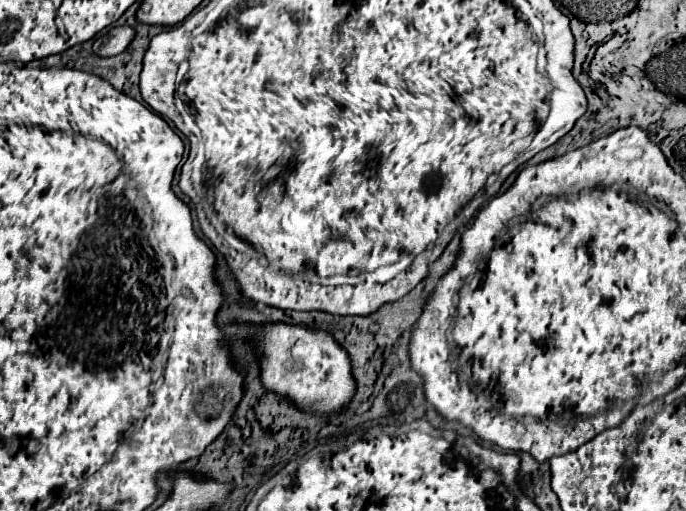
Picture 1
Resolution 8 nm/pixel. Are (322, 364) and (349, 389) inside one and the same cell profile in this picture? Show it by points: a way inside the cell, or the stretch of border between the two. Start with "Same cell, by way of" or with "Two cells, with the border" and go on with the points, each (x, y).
Same cell, by way of (342, 367)

